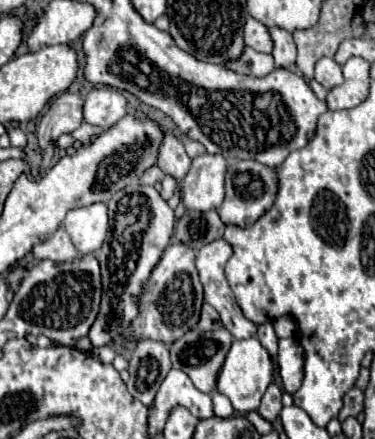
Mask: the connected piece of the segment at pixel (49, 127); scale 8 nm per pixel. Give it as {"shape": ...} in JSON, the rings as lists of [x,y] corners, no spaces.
{"shape":[[[62,93],[58,95],[48,109],[44,111],[40,123],[38,123],[38,149],[40,153],[46,151],[48,145],[54,145],[56,139],[64,133],[74,131],[82,123],[82,107],[84,99],[76,93]]]}

